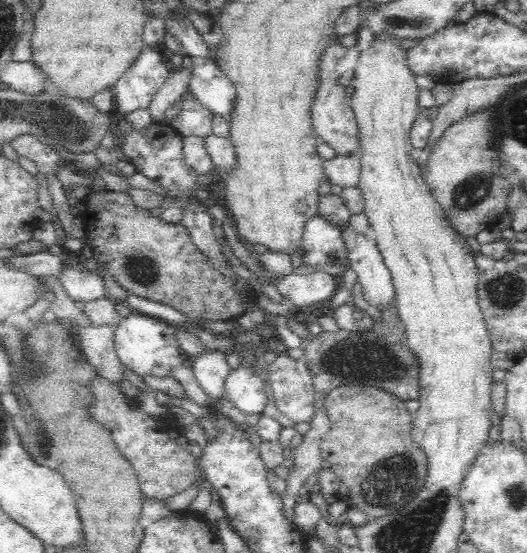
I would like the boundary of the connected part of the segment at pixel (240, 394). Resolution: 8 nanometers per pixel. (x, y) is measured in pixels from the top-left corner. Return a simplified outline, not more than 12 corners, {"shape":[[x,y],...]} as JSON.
{"shape":[[239,365],[225,380],[225,394],[246,416],[263,414],[264,383]]}

